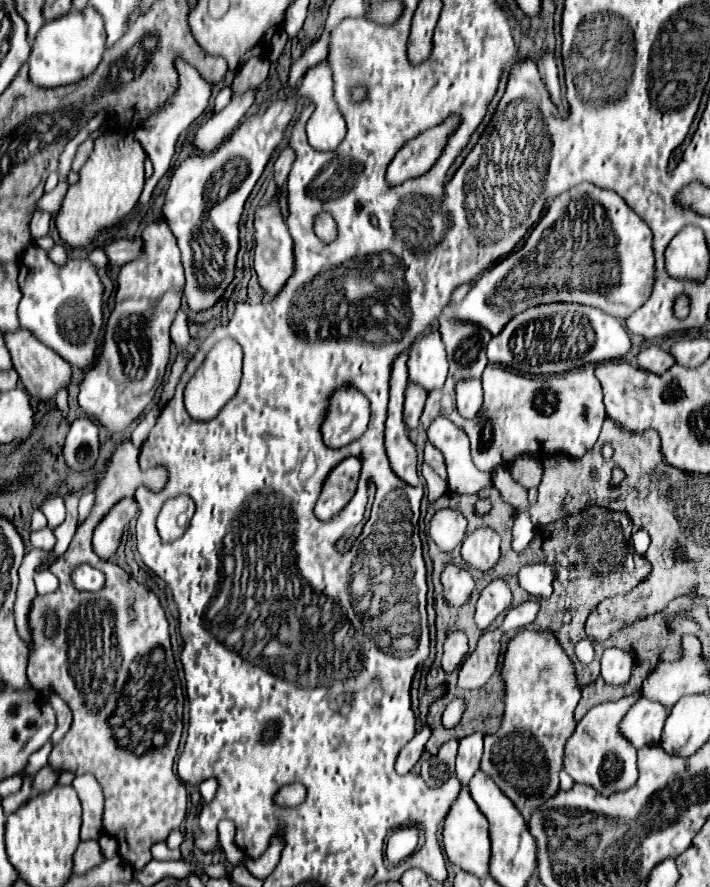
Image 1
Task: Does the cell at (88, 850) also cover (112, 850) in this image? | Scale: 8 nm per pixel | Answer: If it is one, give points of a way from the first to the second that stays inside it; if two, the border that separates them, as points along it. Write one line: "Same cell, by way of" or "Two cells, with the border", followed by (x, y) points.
Two cells, with the border (98, 839), (100, 848), (104, 853), (105, 859)

